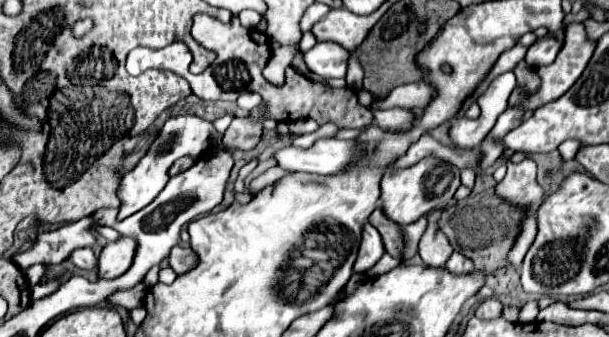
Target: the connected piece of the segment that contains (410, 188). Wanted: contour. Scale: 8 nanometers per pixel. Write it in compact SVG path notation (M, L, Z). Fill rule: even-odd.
M426 157L412 167L388 169L382 175L380 207L390 221L404 227L404 225L416 223L422 215L430 213L432 209L448 203L454 197L458 187L460 187L460 169L458 167L454 167L446 161L438 161L436 157Z

